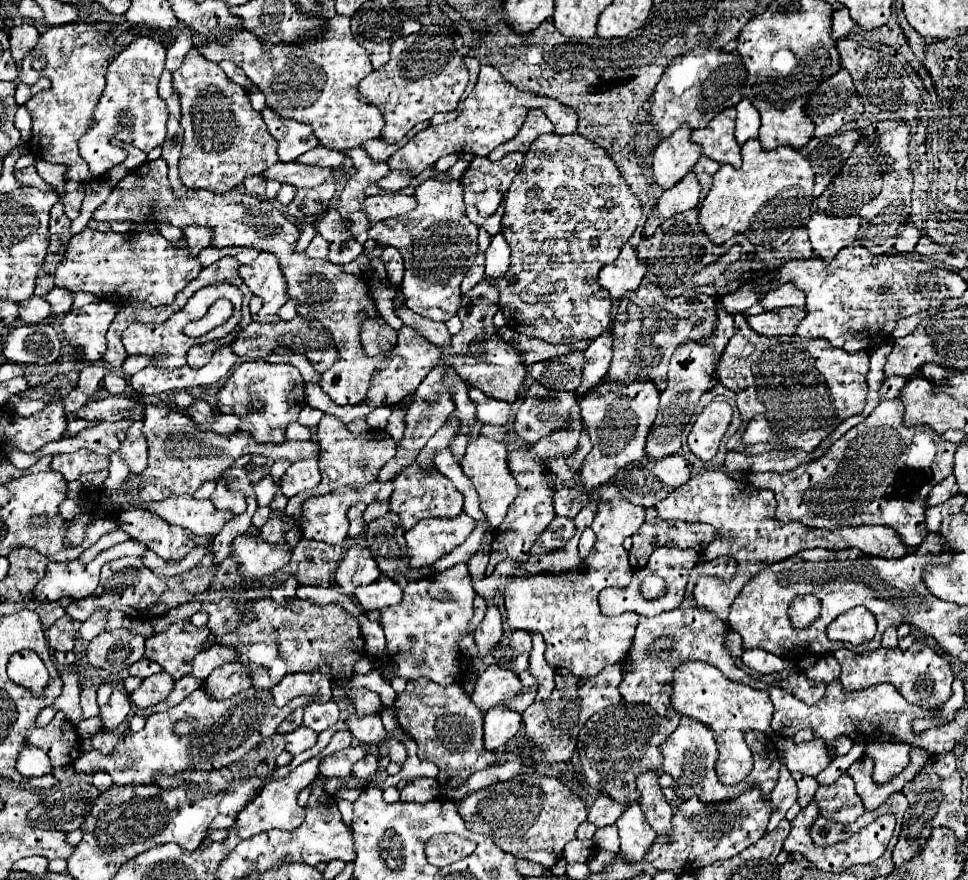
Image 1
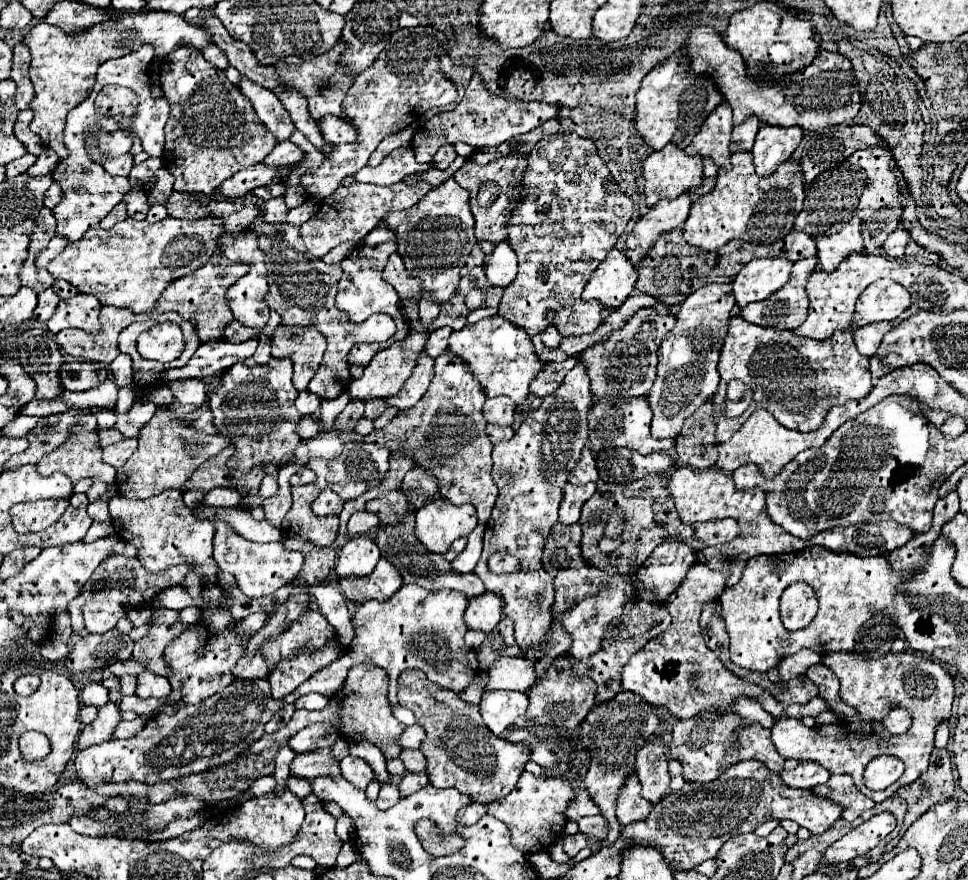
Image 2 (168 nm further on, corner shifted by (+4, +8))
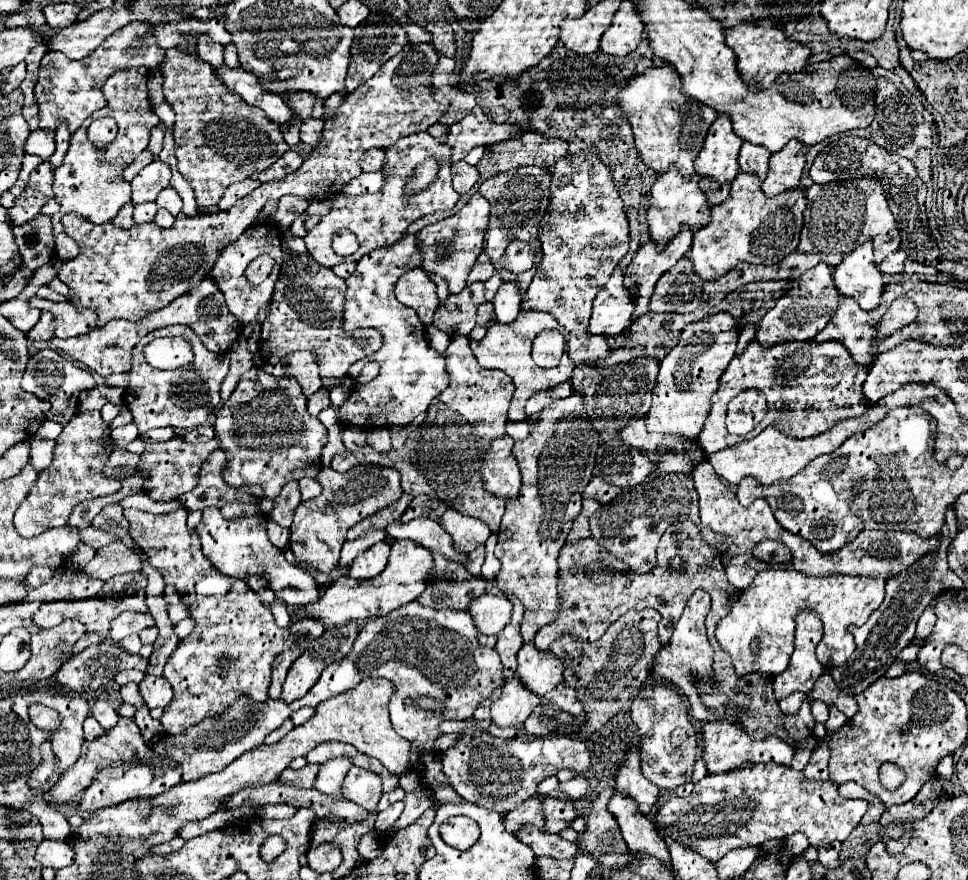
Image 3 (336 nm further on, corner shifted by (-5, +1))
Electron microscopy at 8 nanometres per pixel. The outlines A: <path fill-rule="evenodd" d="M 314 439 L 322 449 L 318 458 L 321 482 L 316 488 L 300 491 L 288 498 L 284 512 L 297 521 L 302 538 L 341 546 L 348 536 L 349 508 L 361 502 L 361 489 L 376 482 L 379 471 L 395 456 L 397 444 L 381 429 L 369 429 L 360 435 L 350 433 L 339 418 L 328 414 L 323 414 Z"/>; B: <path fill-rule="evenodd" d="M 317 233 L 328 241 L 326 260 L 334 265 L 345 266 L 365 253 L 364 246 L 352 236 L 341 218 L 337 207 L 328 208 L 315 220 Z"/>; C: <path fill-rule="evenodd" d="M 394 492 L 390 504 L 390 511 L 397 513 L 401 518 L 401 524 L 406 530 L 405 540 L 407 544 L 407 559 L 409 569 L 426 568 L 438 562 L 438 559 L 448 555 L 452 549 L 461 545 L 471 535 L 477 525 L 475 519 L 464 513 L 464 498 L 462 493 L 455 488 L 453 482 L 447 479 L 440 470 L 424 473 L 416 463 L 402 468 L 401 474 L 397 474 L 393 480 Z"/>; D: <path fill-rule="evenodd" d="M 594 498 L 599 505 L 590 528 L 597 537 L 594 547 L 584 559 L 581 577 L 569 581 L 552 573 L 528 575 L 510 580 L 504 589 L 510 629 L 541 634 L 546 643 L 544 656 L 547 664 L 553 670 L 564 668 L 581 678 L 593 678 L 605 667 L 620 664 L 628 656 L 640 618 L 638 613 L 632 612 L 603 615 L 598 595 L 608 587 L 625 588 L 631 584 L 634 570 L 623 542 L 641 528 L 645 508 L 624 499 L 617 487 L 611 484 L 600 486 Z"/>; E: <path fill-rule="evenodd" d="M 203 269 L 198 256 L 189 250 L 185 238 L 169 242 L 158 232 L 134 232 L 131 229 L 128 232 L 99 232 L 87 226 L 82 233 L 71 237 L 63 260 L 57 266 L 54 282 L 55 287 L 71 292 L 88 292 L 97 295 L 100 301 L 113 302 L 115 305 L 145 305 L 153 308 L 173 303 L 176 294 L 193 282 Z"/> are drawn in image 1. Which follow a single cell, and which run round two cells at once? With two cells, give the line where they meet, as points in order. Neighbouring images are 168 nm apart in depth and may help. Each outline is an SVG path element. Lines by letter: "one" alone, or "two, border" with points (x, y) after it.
A: two, border (360, 491), (344, 486), (326, 494), (310, 497), (301, 507), (299, 524)
B: one
C: two, border (463, 512), (461, 511), (450, 518), (436, 516), (424, 518), (406, 530)
D: one
E: one

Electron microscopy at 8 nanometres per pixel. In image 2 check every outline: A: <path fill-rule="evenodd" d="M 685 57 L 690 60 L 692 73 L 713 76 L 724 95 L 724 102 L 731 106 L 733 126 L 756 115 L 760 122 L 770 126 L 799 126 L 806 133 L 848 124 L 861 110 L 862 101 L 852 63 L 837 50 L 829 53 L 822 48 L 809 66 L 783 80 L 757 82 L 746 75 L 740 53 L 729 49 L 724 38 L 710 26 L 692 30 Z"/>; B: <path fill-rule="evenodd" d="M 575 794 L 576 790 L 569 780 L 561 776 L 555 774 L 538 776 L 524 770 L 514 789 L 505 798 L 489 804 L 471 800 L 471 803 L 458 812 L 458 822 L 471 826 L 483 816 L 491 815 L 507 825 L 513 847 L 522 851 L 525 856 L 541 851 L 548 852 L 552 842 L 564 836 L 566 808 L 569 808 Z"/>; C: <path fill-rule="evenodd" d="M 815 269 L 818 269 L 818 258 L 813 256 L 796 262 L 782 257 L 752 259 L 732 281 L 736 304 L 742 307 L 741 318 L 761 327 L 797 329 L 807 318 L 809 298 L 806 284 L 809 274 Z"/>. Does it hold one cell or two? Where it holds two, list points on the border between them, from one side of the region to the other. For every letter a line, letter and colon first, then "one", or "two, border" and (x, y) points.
A: one
B: one
C: two, border (794, 262), (788, 281), (779, 290), (776, 290), (760, 301), (748, 302), (742, 308)

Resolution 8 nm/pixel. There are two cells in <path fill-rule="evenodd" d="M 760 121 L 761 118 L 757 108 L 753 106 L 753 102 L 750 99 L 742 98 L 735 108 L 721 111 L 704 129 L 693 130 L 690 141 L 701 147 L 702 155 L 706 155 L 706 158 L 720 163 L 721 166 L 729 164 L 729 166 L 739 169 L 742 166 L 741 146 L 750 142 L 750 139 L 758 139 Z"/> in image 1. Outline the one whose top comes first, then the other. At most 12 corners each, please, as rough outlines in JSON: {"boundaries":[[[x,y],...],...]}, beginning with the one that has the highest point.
{"boundaries":[[[750,99],[736,110],[735,139],[740,146],[758,139],[761,118]],[[724,109],[691,132],[702,155],[739,169],[736,110]]]}

